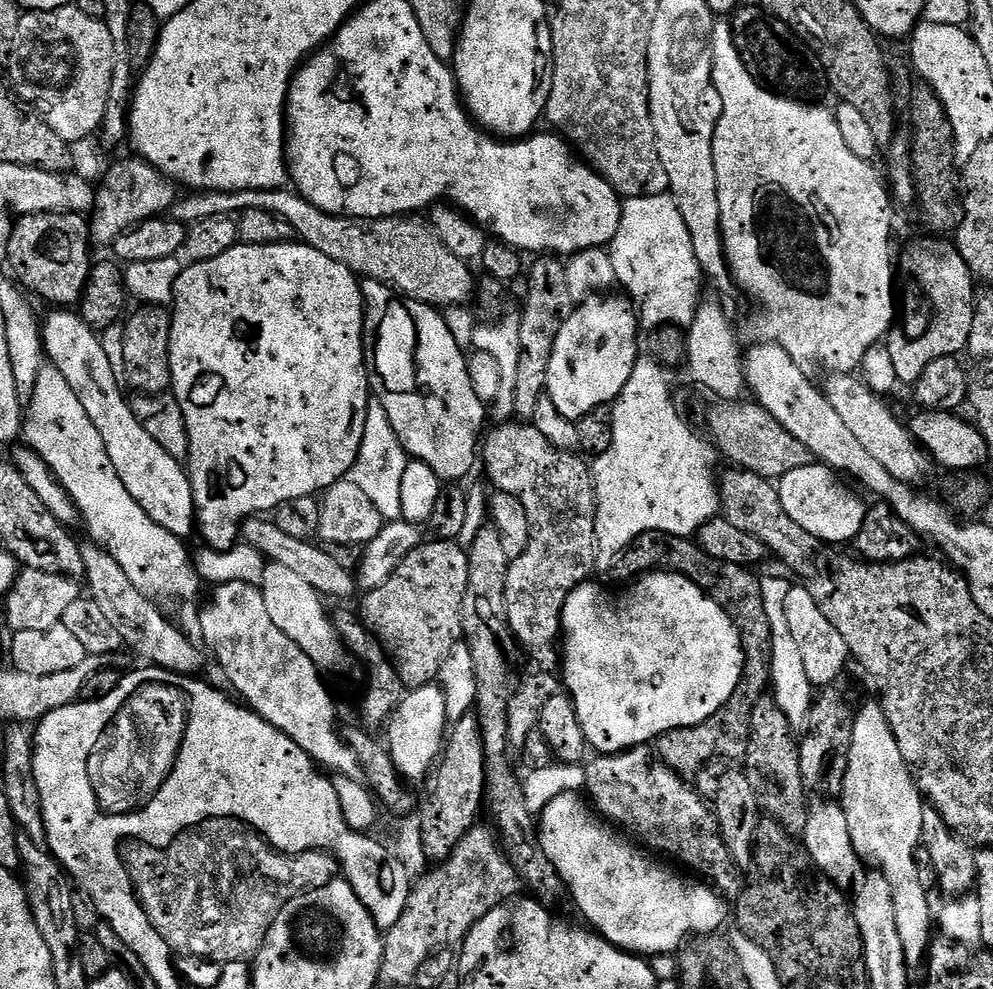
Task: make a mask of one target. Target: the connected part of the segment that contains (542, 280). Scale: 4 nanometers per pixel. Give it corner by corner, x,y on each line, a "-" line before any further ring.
544,254
533,260
536,261
534,261
533,264
530,264
530,267
526,272
526,280
528,276
528,297
524,300
524,313
519,313
518,316
520,321
520,357
518,358
518,378
513,380
510,385
514,390
514,398
512,399
512,403
510,405
511,411
516,411
517,414
520,415
517,417
524,422
531,421
534,410
538,410
538,402
544,397
544,395
546,395
546,389
548,387
548,371
550,370
550,354
554,354
554,342
558,342
558,330
562,330
564,321
568,319
568,316
572,313
572,309
574,307
574,302
570,298
570,289
568,283
566,283
566,270
564,269
565,261
552,254

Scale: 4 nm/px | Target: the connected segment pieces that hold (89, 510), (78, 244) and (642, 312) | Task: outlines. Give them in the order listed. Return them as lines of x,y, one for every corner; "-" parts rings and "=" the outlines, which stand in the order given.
45,363
40,369
33,392
26,400
26,407
22,412
22,440
42,457
49,470
56,475
58,483
66,490
68,497
75,502
79,519
82,524
84,520
89,534
92,535
89,537
106,549
114,562
122,566
122,570
126,570
126,578
130,578
130,582
138,586
143,596
153,602
165,600
168,604
184,604
180,608
179,627
189,640
203,641
201,609
198,604
196,608
195,602
192,601
199,594
202,581
193,568
193,557
189,549
184,549
185,541
162,530
162,526
158,526
154,518
150,518
150,514
146,514
146,510
142,510
142,506
138,506
138,502
130,498
130,490
122,486
122,478
118,478
118,470
114,470
114,462
110,462
110,454
106,454
106,446
102,446
102,437
98,435
98,430
94,430
94,422
90,422
86,410
82,410
78,394
70,390
70,382
66,382
66,378
62,378
62,374
52,364
=
43,212
21,216
8,235
7,267
20,284
24,283
34,295
49,300
52,306
76,306
94,263
88,248
90,228
83,215
=
671,194
630,196
620,209
618,234
610,245
614,274
619,287
638,309
638,319
645,329
663,324
691,325
702,303
702,273
694,258
690,230
682,222
682,210

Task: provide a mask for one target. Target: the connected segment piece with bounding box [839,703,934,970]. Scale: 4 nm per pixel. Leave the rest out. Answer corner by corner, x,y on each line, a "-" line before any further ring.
879,703
868,704
855,713
852,722
852,741
850,742
850,762
846,766
844,789
840,791
839,799
846,814
846,826
850,826
850,842
854,842
854,850
861,861
868,860
873,869
881,872
890,884
890,894
894,900
894,918
898,922
898,938
902,938
902,950
909,969
925,963
928,946
934,933
934,908
928,905
926,885
921,882
916,865
916,850
922,841
922,814
926,801
920,795
916,779
908,768
908,763
902,758
902,750
898,750
898,742
892,733
892,726
887,714

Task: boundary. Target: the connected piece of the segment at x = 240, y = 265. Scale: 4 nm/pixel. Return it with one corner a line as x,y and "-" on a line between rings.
237,242
233,248
226,250
226,254
218,254
218,258
210,258
206,262
192,262
183,269
177,278
170,315
170,392
175,396
178,406
182,406
182,414
186,418
186,471
188,481
192,484
192,497
196,507
195,527
207,547
214,551
229,551
241,535
241,522
261,514
275,513
277,508
294,498
323,494
352,471
358,458
358,450
362,446
362,430
366,426
366,410
370,399
370,368
366,363
362,284
356,273
349,270
345,264
334,262
334,258
326,258
326,254
303,242
262,246

